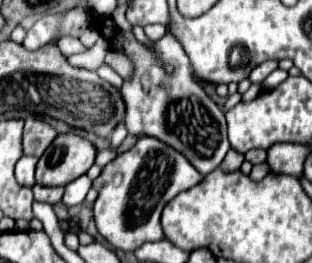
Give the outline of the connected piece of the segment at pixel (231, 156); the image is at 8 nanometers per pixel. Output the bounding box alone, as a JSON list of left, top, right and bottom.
[220,149,245,172]

